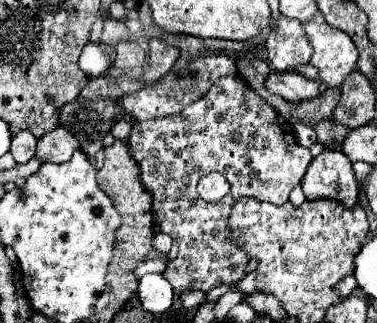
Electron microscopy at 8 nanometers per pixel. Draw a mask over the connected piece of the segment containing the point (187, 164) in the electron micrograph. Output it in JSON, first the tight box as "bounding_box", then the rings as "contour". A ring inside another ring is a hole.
{"bounding_box":[129,76,313,294],"contour":[[[239,76],[221,78],[201,100],[189,104],[181,114],[161,120],[135,122],[129,138],[129,152],[141,166],[141,180],[147,192],[153,196],[153,216],[157,228],[173,238],[163,276],[169,280],[177,294],[185,290],[207,292],[221,284],[237,284],[245,276],[249,256],[245,256],[245,250],[233,242],[233,234],[229,232],[227,218],[231,206],[243,196],[253,196],[259,202],[271,202],[275,206],[285,204],[291,190],[301,184],[313,160],[311,152],[297,144],[291,124],[283,120],[281,128],[277,112],[267,104],[267,100],[249,90],[245,80]],[[209,172],[221,172],[231,184],[229,194],[219,202],[205,202],[197,194],[199,178]]]}

